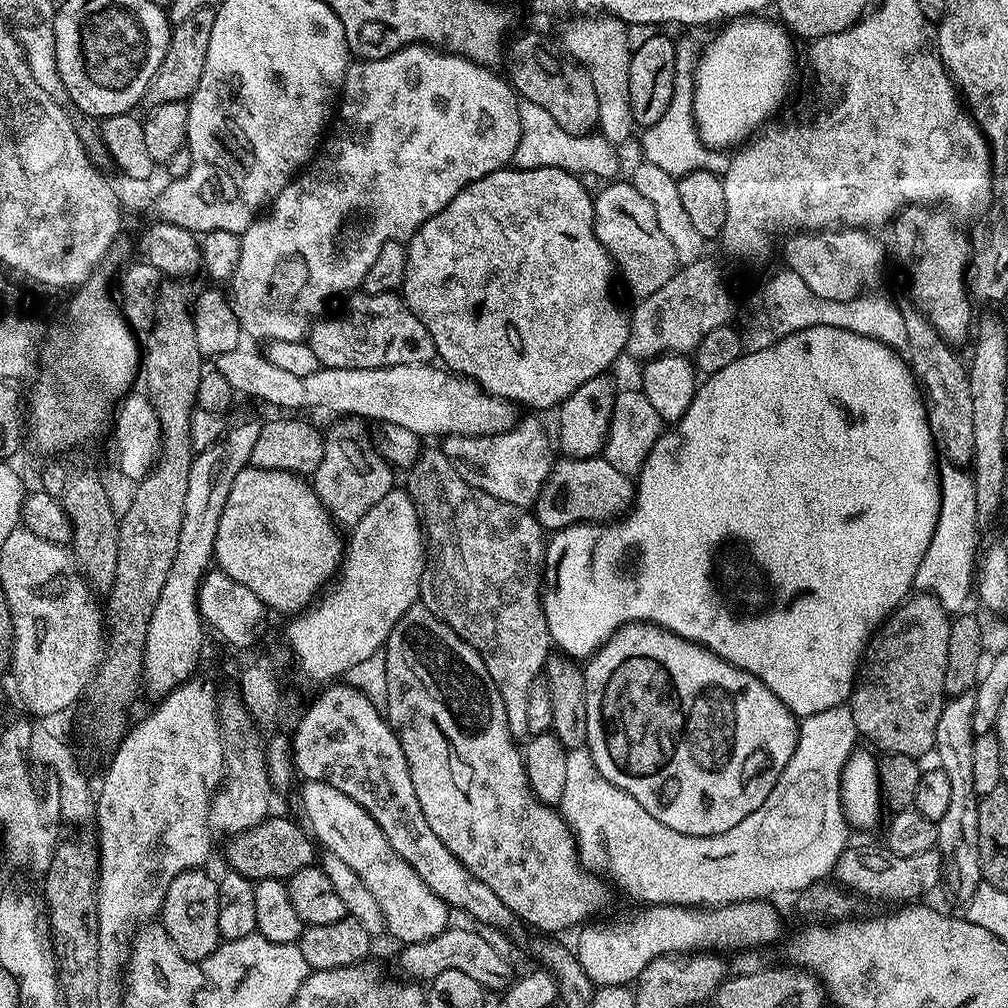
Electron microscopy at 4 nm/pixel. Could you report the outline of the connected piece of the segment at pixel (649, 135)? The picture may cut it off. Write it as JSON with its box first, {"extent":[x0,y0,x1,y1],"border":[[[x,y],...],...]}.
{"extent":[640,40,729,178],"border":[[[676,40],[676,81],[670,106],[666,106],[666,114],[654,122],[654,126],[643,129],[644,137],[640,140],[643,159],[654,162],[666,174],[677,178],[694,170],[706,170],[722,174],[728,168],[729,157],[723,151],[704,143],[696,131],[696,119],[692,116],[692,82],[694,79],[694,61],[698,56],[698,44],[692,40]]]}

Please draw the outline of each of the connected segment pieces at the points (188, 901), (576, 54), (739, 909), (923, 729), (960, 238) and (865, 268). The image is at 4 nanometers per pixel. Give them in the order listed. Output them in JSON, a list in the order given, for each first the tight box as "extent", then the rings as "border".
[{"extent":[159,868,222,962],"border":[[[191,868],[178,874],[166,890],[164,904],[160,908],[159,923],[164,925],[166,934],[178,946],[182,958],[203,962],[222,941],[218,930],[218,880],[214,875],[207,876],[207,871]]]},{"extent":[558,14,634,146],"border":[[[580,14],[558,35],[563,51],[590,74],[594,94],[598,94],[598,132],[615,146],[622,145],[634,131],[630,110],[630,58],[633,41],[628,41],[629,25],[616,16]]]},{"extent":[574,898,780,986],"border":[[[751,898],[749,900],[737,900],[725,904],[723,906],[685,906],[683,904],[653,904],[651,906],[645,907],[644,912],[632,912],[629,916],[620,916],[617,920],[608,920],[605,924],[592,924],[589,923],[587,926],[581,927],[580,932],[580,941],[577,944],[574,944],[574,951],[576,957],[580,959],[580,965],[582,970],[586,970],[586,974],[591,978],[592,983],[597,986],[607,986],[609,984],[623,984],[627,985],[629,983],[628,976],[630,981],[636,982],[639,976],[642,974],[648,963],[653,962],[654,959],[658,958],[660,955],[666,955],[673,952],[686,952],[692,953],[697,950],[712,950],[716,947],[715,944],[729,944],[730,947],[736,948],[739,944],[764,944],[767,940],[776,940],[780,936],[780,916],[767,904],[767,899],[764,898]]]},{"extent":[850,591,952,758],"border":[[[917,591],[915,594],[909,595],[905,600],[896,607],[887,620],[880,625],[879,629],[872,634],[872,639],[868,641],[867,648],[860,662],[860,667],[856,674],[856,683],[852,685],[852,694],[850,697],[850,707],[854,714],[856,722],[856,731],[861,737],[864,736],[868,740],[873,740],[884,752],[897,752],[898,754],[906,754],[917,758],[924,758],[927,752],[931,753],[936,747],[936,735],[938,734],[938,718],[942,718],[942,710],[946,693],[944,691],[944,683],[946,682],[946,650],[950,650],[950,626],[952,620],[950,613],[945,610],[944,603],[940,601],[939,596],[933,596],[930,592]]]},{"extent":[890,204,973,346],"border":[[[909,204],[896,213],[890,228],[896,231],[896,250],[908,267],[908,280],[912,283],[912,296],[916,299],[913,300],[915,307],[927,316],[940,332],[941,338],[953,346],[960,346],[972,324],[973,301],[966,287],[970,242],[968,244],[951,215],[951,211],[940,206]]]},{"extent":[784,226,884,299],"border":[[[829,226],[822,229],[805,229],[792,234],[784,246],[785,265],[800,270],[800,275],[820,294],[848,299],[858,286],[872,280],[881,281],[884,248],[870,232],[861,228]]]}]

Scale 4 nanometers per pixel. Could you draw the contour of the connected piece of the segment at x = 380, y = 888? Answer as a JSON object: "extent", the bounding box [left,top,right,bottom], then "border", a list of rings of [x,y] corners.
{"extent":[300,780,450,946],"border":[[[304,780],[301,785],[300,808],[304,811],[303,823],[307,831],[362,878],[381,907],[387,933],[401,940],[400,944],[404,946],[442,934],[450,924],[450,905],[438,898],[438,894],[434,894],[434,890],[396,853],[386,834],[382,834],[378,822],[374,822],[374,818],[370,818],[354,798],[346,798],[342,790],[334,790],[334,786],[326,782]]]}

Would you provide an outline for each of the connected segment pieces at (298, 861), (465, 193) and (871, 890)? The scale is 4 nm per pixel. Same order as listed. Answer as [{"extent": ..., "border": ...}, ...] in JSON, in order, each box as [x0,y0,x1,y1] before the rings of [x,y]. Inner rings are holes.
[{"extent":[228,815,317,882],"border":[[[269,815],[249,832],[233,836],[228,843],[228,865],[231,871],[242,874],[250,881],[283,880],[287,882],[298,870],[313,867],[317,859],[317,845],[313,837],[299,823],[287,820],[284,816]],[[313,844],[313,845],[312,845]],[[316,847],[316,848],[315,848]],[[314,859],[315,860],[312,860]]]},{"extent":[402,166,630,409],"border":[[[515,166],[499,168],[497,172],[491,172],[467,184],[443,210],[438,214],[434,214],[425,224],[422,224],[406,244],[408,257],[406,258],[406,274],[404,275],[402,285],[402,299],[404,303],[408,305],[409,310],[422,322],[422,326],[426,326],[426,330],[430,334],[430,338],[436,347],[436,355],[442,361],[443,367],[461,376],[468,377],[469,380],[473,380],[474,383],[479,384],[480,387],[486,389],[490,394],[500,396],[504,400],[511,400],[512,403],[517,406],[529,404],[532,408],[553,407],[552,409],[555,409],[564,403],[564,399],[567,398],[567,396],[574,394],[574,390],[578,390],[578,386],[582,386],[582,382],[586,382],[595,376],[605,375],[605,373],[609,371],[608,367],[610,367],[620,355],[622,357],[625,355],[628,346],[628,322],[630,316],[627,311],[623,312],[623,310],[616,305],[616,300],[612,297],[612,276],[614,280],[612,255],[604,249],[602,242],[598,242],[596,231],[594,230],[594,206],[592,205],[594,196],[591,191],[588,193],[588,188],[582,181],[584,180],[575,174],[575,172],[567,172],[564,168],[517,168]]]},{"extent":[834,847,944,902],"border":[[[845,847],[838,858],[834,869],[837,881],[849,893],[864,896],[874,896],[882,900],[900,900],[896,902],[916,902],[921,899],[923,892],[931,888],[940,888],[944,875],[944,859],[936,848],[922,850],[922,854],[894,854],[880,848]]]}]

